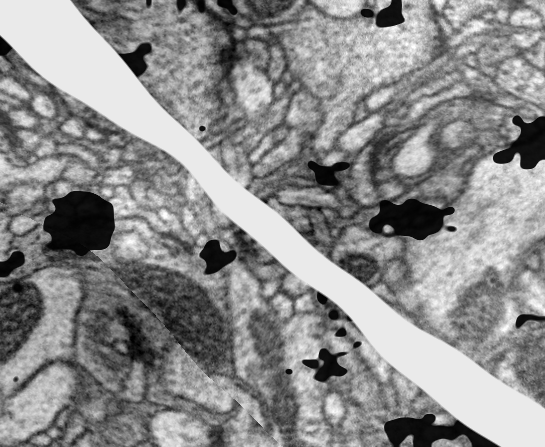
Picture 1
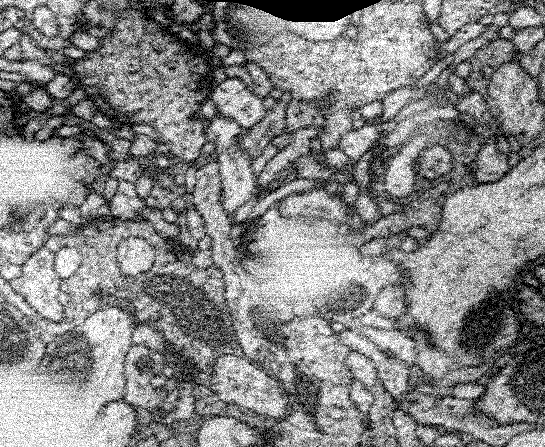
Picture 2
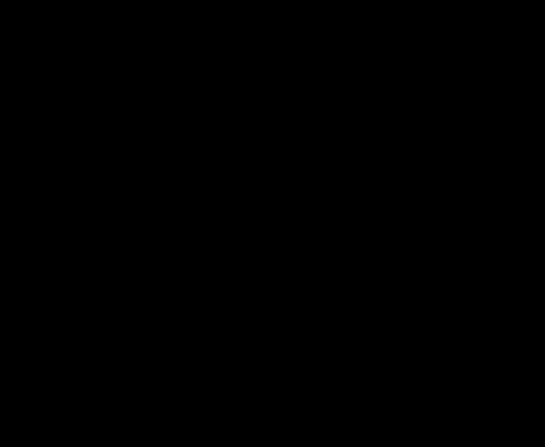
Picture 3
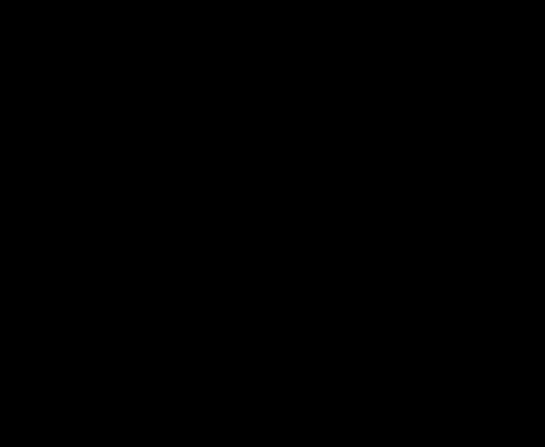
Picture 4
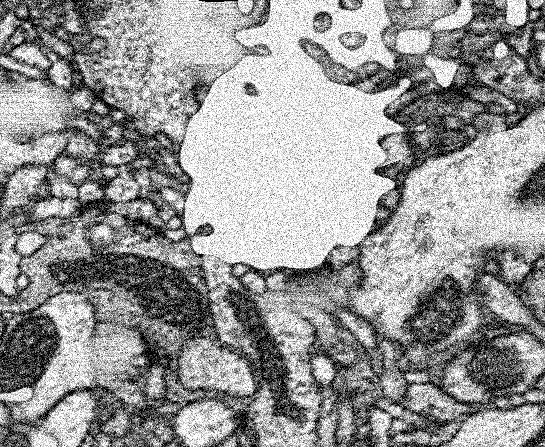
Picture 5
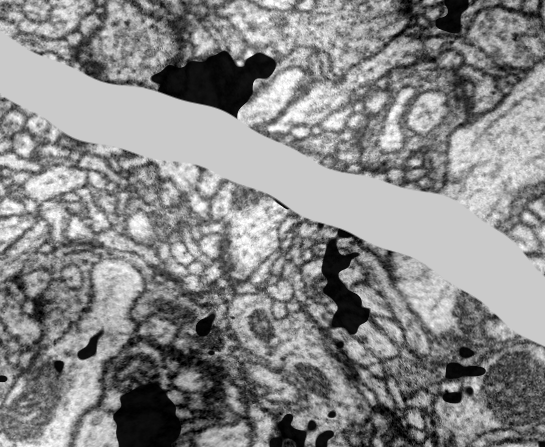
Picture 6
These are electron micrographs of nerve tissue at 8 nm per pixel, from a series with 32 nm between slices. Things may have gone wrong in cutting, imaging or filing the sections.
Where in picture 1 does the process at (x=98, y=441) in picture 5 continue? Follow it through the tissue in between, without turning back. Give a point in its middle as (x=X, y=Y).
(x=78, y=426)

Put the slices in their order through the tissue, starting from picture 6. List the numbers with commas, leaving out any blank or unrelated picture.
6, 2, 1, 5

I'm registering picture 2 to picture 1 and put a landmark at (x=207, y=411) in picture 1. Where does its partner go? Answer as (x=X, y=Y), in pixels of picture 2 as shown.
(x=257, y=414)

